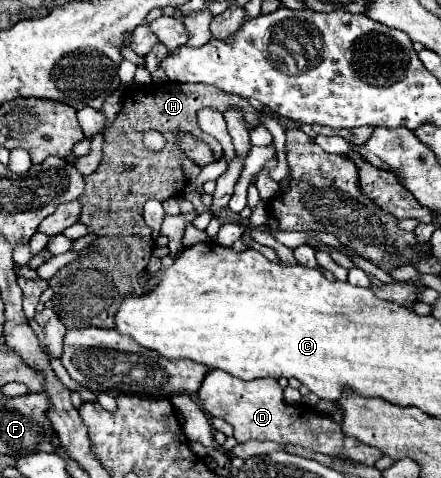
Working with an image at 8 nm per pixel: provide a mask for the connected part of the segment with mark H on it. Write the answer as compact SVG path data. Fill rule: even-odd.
M164 84L156 94L146 88L130 88L126 92L136 94L126 96L116 120L104 130L104 158L96 168L98 174L94 170L84 178L84 196L80 196L80 222L88 226L90 234L96 234L96 240L92 242L94 250L86 254L86 260L74 260L62 266L48 280L48 286L54 290L52 310L60 316L66 328L82 328L84 324L114 328L114 316L120 300L128 292L144 292L138 276L146 270L154 240L152 230L148 230L142 220L142 208L148 200L164 202L166 198L180 196L186 184L180 168L184 154L180 152L176 132L192 132L196 138L204 140L212 148L214 158L220 160L222 146L218 140L202 132L196 122L196 112L200 108L208 106L224 113L235 106L244 111L249 131L262 124L258 110L251 106L249 100L220 92L210 84ZM146 130L158 130L164 134L166 146L162 152L150 152L144 148L142 136Z

